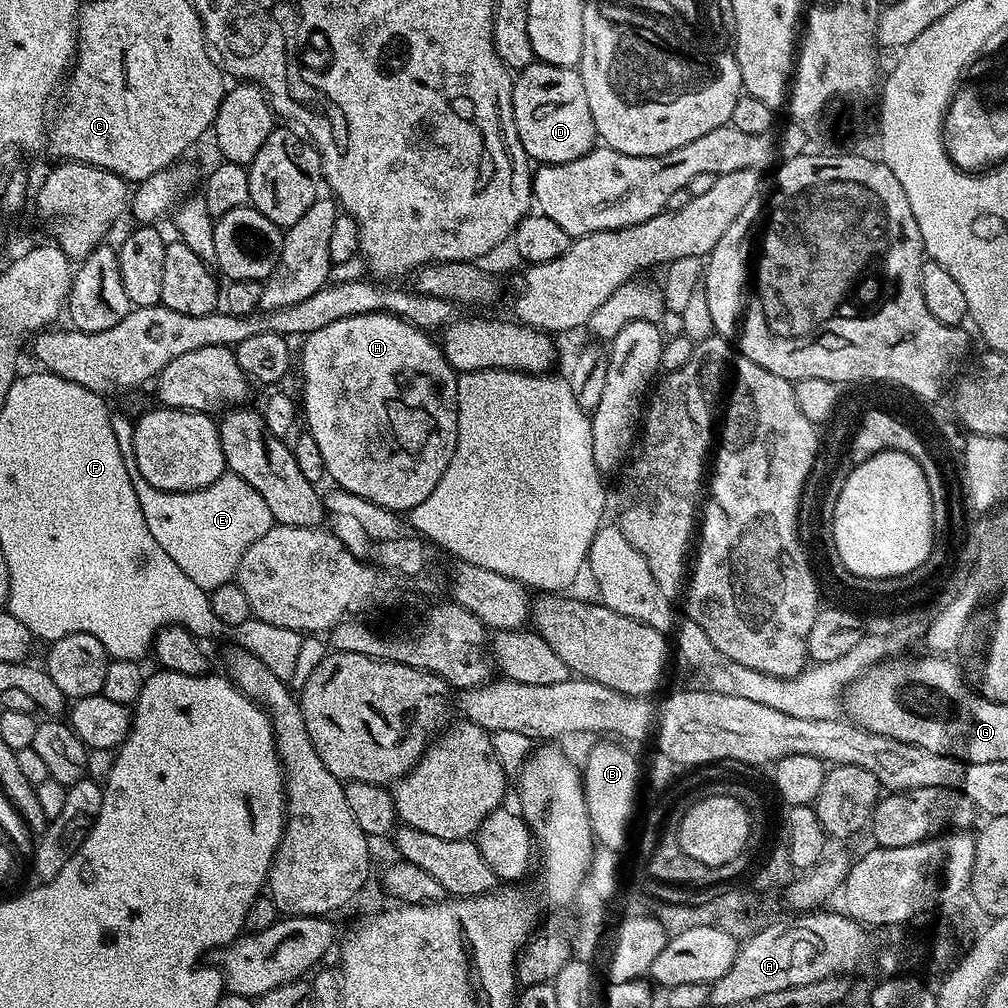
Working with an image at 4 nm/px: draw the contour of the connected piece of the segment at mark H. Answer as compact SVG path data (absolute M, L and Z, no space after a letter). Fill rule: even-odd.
M367 312L361 316L351 316L350 318L342 318L338 322L330 322L330 326L322 326L322 330L314 330L306 337L303 337L302 344L304 349L298 352L298 368L304 371L304 404L302 400L302 420L306 423L306 430L314 438L314 442L318 442L318 450L322 450L322 462L324 463L324 471L327 479L335 485L337 488L345 488L350 494L358 494L362 498L366 498L370 502L374 502L378 506L383 508L389 508L390 511L397 514L411 513L414 506L418 506L418 502L426 502L427 496L429 496L434 490L434 486L438 486L438 478L442 478L442 470L446 470L446 466L450 466L450 458L454 458L454 450L456 449L456 443L458 442L458 410L456 409L456 378L457 371L448 364L448 359L444 357L444 353L441 352L439 343L435 339L431 340L429 333L422 328L416 328L413 324L408 323L406 320L400 319L399 316L393 316L386 312Z

